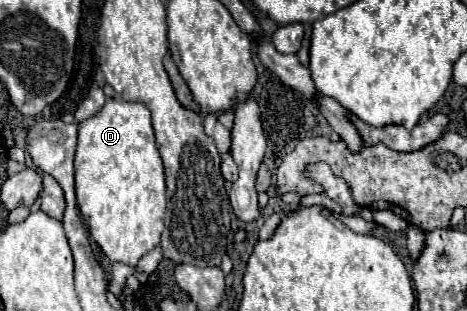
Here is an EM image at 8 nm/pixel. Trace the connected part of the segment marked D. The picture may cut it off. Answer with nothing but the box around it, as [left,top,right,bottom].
[75,98,167,266]

